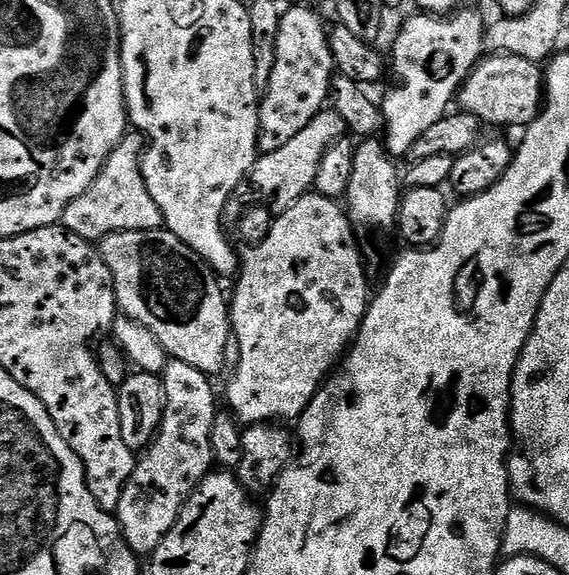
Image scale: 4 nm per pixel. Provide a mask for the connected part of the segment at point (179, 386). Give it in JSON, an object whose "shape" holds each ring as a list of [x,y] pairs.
{"shape":[[[170,359],[166,362],[166,371],[161,374],[166,385],[166,414],[158,435],[150,442],[149,449],[137,458],[134,474],[127,485],[118,504],[116,516],[122,527],[122,536],[129,543],[130,549],[139,555],[153,555],[160,543],[172,531],[186,506],[186,500],[198,490],[198,485],[212,472],[216,462],[214,459],[214,389],[211,378],[196,371],[196,367],[188,367],[188,363]]]}

